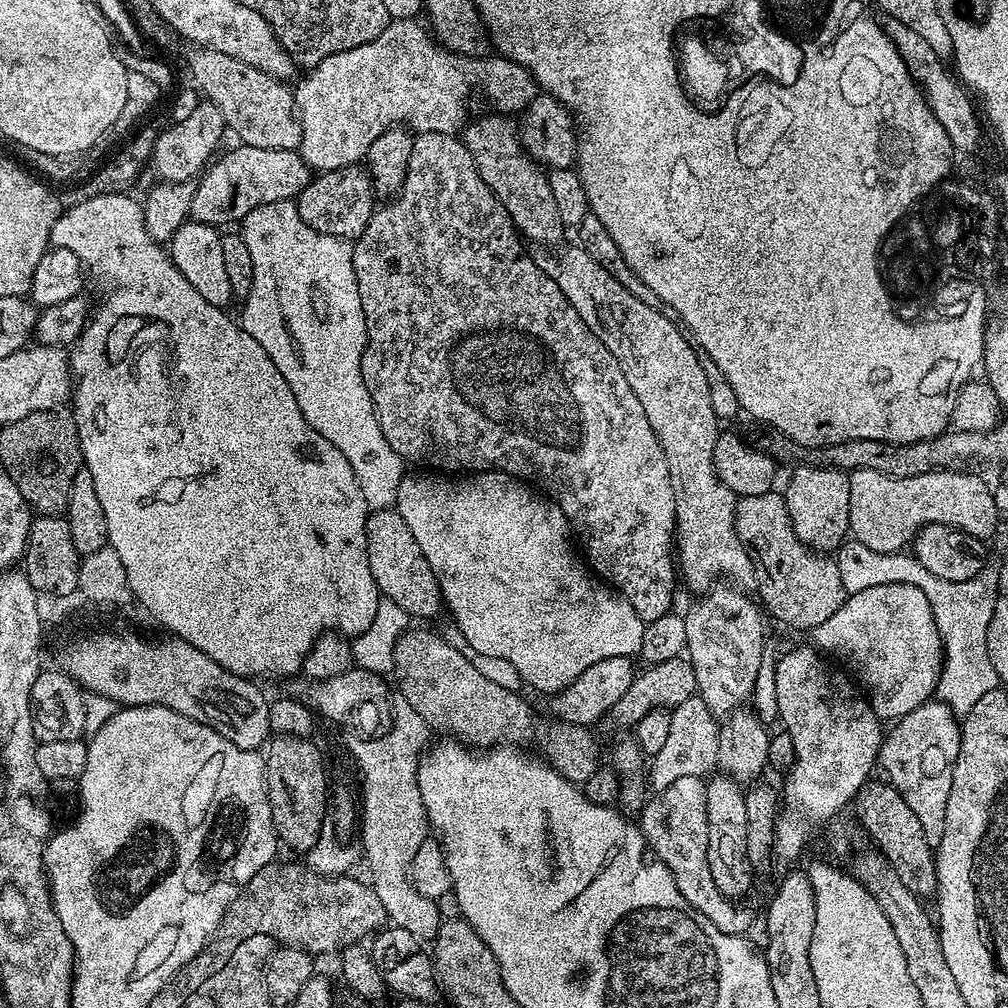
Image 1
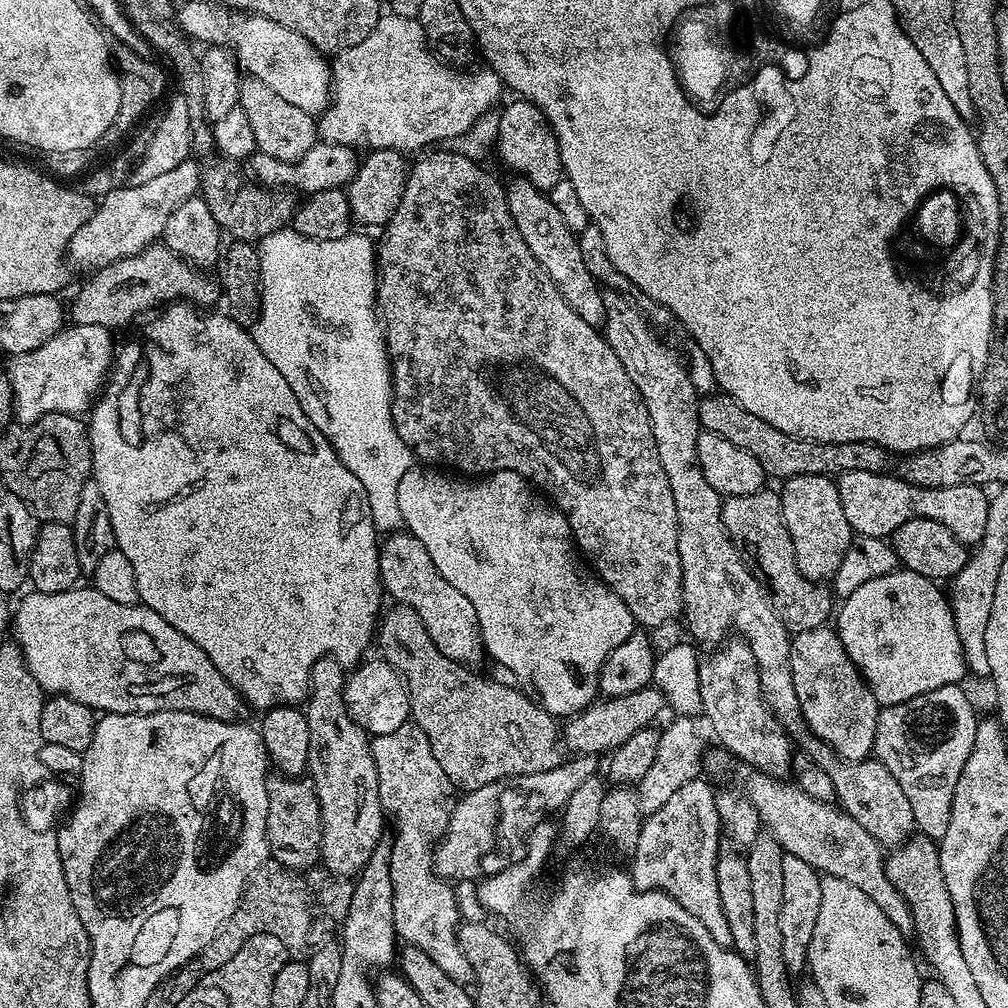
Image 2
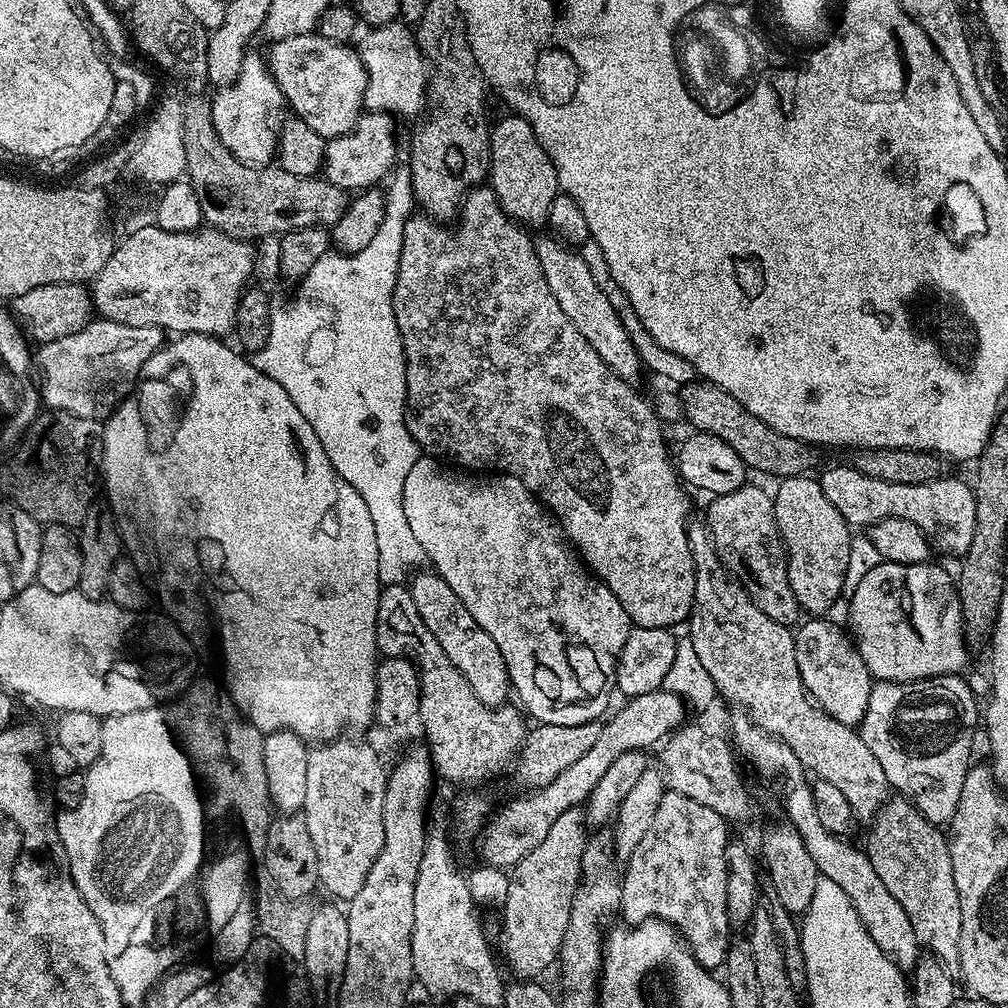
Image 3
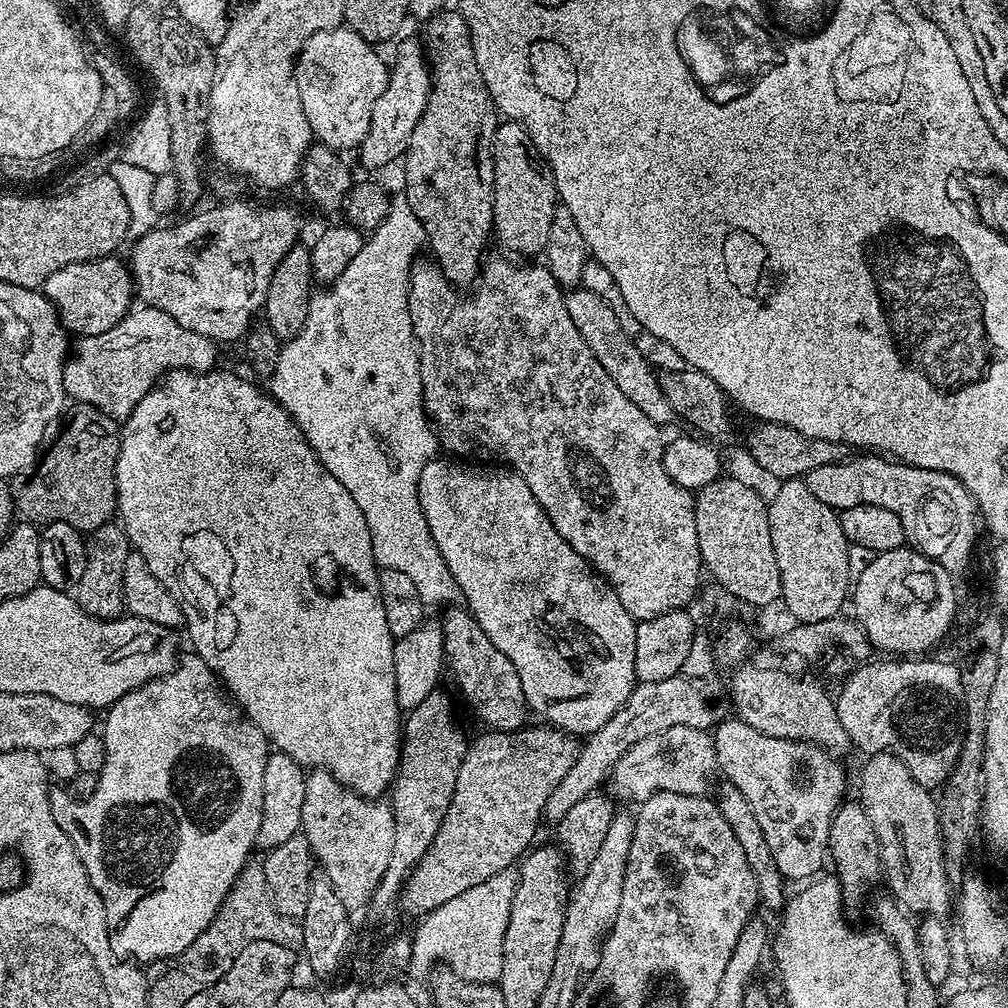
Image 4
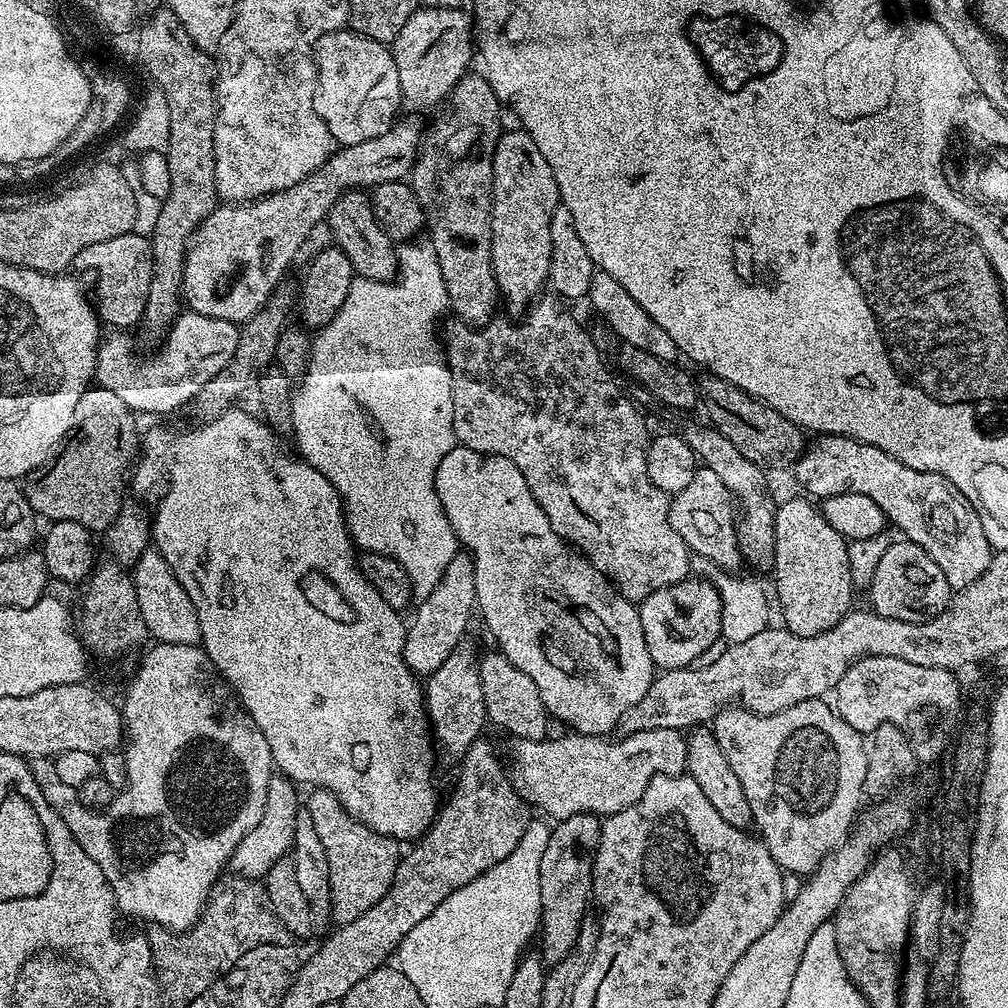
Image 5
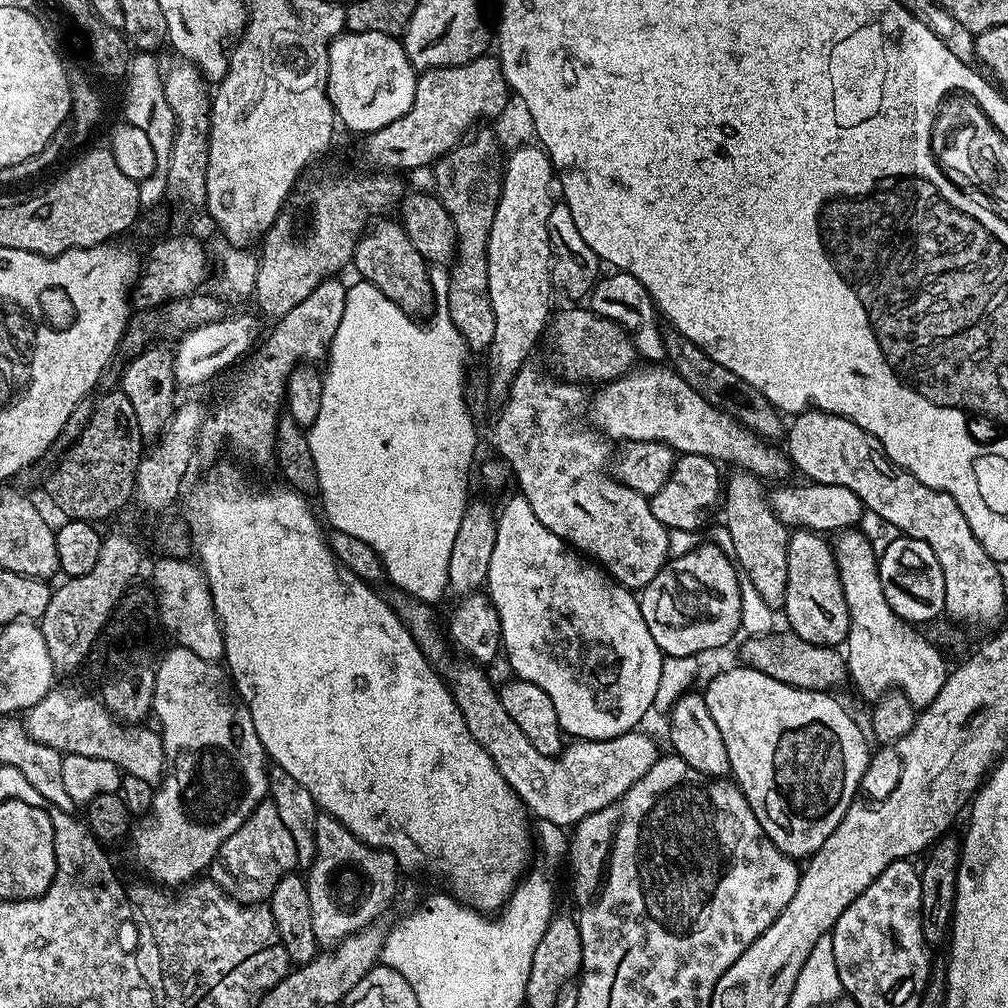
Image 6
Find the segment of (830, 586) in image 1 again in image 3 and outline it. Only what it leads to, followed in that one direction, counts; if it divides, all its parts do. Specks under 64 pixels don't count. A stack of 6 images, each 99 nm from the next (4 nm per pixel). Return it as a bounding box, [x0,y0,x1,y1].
[706,482,802,625]

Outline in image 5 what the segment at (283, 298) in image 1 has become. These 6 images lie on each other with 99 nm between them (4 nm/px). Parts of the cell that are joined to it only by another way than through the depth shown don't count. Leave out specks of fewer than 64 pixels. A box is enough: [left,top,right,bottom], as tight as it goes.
[292,242,458,602]

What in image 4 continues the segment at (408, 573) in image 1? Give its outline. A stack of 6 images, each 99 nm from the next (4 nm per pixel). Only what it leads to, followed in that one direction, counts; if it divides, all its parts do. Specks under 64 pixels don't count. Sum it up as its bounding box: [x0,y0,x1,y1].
[442,607,530,732]

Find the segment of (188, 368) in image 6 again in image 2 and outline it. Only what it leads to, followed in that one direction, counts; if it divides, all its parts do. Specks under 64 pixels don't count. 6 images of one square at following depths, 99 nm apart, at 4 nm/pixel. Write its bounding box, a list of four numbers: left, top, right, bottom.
[8,324,114,425]

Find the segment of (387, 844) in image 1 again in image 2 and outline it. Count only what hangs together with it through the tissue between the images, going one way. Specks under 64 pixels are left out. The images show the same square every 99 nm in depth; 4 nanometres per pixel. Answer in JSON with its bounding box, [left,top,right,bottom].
[370,722,474,982]

